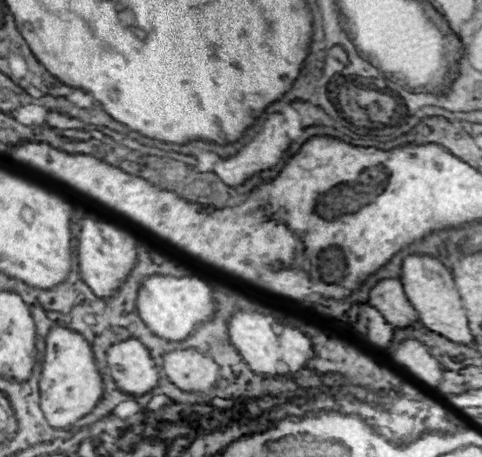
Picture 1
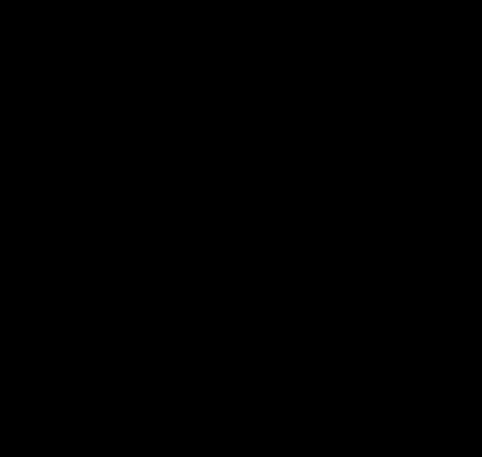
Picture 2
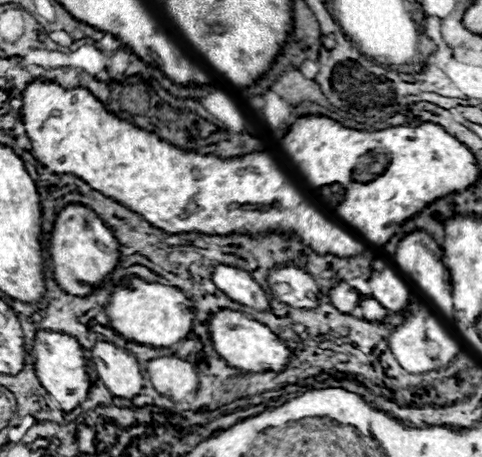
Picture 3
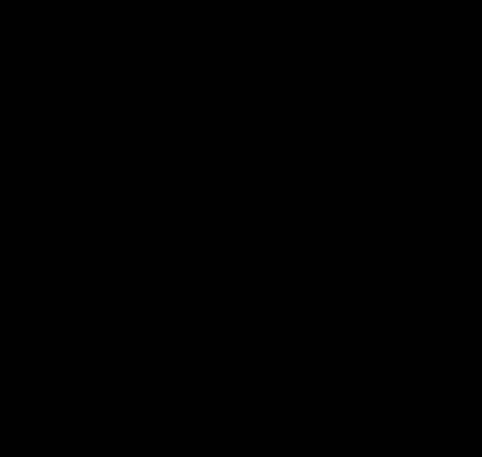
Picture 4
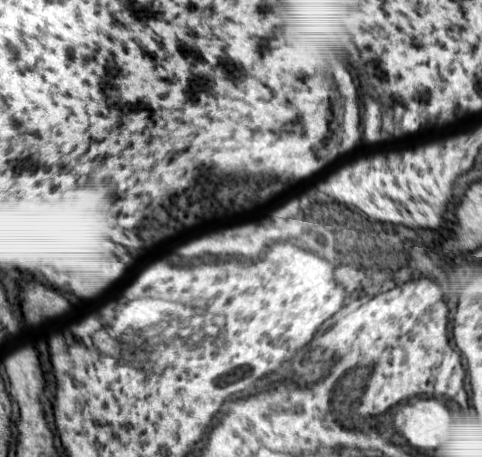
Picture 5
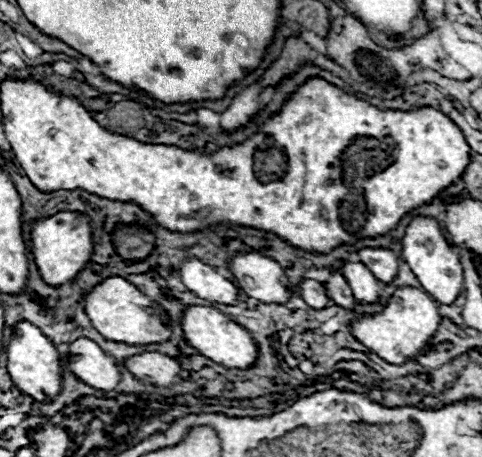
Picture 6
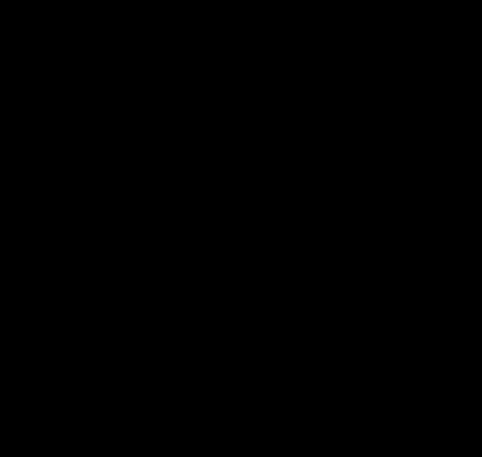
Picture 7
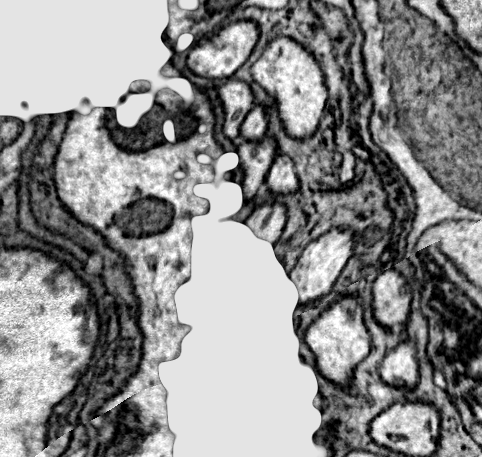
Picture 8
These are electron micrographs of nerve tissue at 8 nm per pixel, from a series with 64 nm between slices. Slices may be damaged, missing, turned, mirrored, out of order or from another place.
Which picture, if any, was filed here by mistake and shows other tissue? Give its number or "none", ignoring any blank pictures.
5

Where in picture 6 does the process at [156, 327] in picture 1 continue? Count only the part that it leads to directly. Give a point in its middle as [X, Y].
[117, 309]

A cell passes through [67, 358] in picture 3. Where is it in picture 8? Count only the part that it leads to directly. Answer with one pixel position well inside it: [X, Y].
[411, 428]

